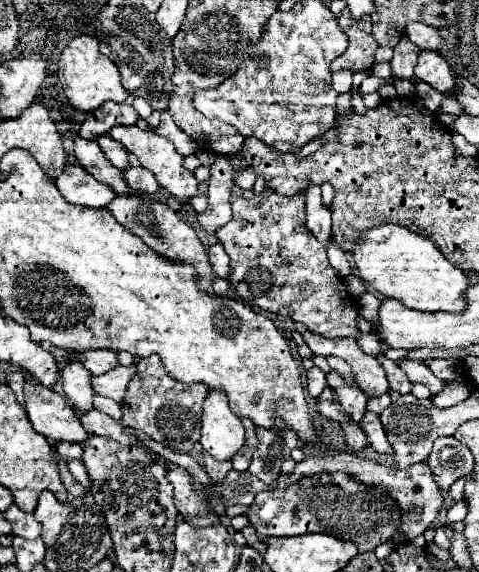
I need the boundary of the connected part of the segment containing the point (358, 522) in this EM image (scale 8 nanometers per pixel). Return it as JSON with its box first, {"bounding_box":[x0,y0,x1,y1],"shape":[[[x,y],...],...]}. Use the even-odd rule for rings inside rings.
{"bounding_box":[246,470,400,554],"shape":[[[344,470],[300,478],[286,490],[258,492],[256,500],[248,506],[246,518],[260,538],[324,532],[340,540],[354,542],[360,554],[392,540],[392,536],[400,530],[400,506],[396,500],[392,500],[386,490],[362,484]]]}

